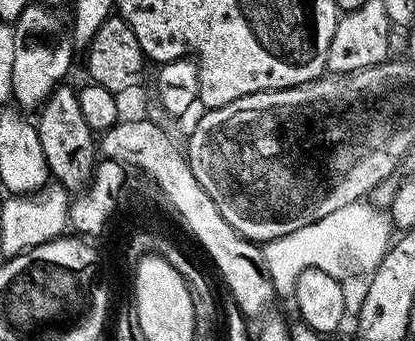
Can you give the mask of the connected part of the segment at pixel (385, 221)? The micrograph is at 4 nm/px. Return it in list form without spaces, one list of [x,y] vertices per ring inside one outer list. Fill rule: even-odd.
[[[361,201],[342,205],[334,213],[326,213],[302,229],[294,229],[286,237],[278,237],[263,244],[264,260],[268,262],[268,272],[276,286],[277,296],[291,296],[296,289],[296,279],[306,269],[317,267],[322,273],[341,281],[349,281],[355,275],[371,276],[378,269],[382,257],[394,242],[394,228],[387,210],[375,207],[372,201]]]

